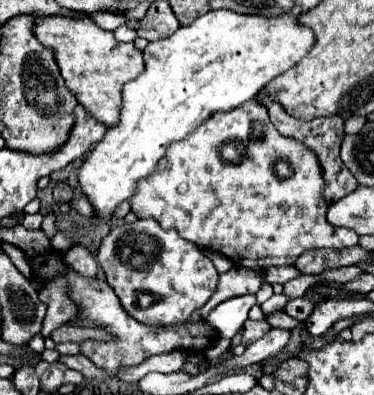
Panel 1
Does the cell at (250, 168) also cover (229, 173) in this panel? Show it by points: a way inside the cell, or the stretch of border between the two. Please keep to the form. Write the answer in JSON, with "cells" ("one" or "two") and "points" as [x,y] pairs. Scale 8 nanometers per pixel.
{"cells":"one","points":[[240,176]]}

